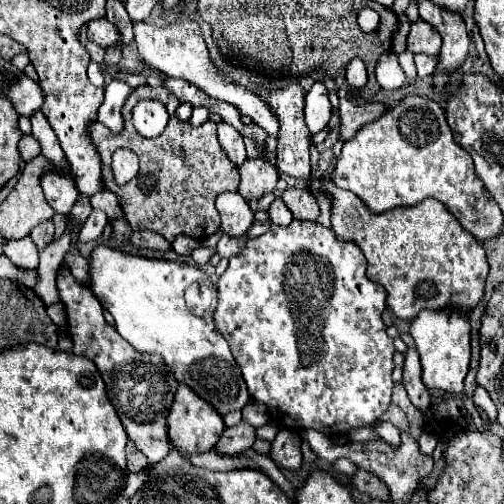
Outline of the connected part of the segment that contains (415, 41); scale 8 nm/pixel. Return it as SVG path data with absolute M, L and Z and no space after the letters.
M415 21L411 23L409 35L407 35L407 49L411 53L425 53L429 57L437 57L441 49L441 37L437 29L433 29L425 21Z

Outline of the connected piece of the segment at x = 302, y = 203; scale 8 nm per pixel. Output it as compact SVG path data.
M287 189L281 197L295 219L299 221L317 221L319 205L315 197L309 195L307 189Z

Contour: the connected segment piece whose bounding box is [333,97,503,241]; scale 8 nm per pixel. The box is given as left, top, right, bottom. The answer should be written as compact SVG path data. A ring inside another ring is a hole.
M405 97L399 107L385 111L377 121L363 125L355 133L355 137L345 141L333 169L333 183L339 189L353 191L369 207L371 213L385 213L395 207L411 207L427 197L433 197L441 201L449 209L449 213L457 217L461 227L479 241L495 237L503 229L503 215L489 191L483 187L481 179L475 175L469 153L465 153L465 149L455 143L441 105L427 97Z

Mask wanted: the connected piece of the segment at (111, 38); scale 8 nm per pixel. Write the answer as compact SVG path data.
M95 19L87 23L87 39L97 43L99 47L109 47L119 41L119 31L107 19Z

